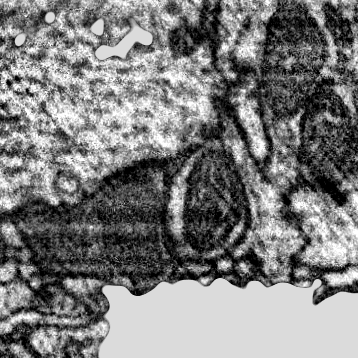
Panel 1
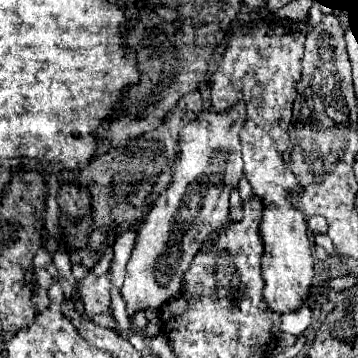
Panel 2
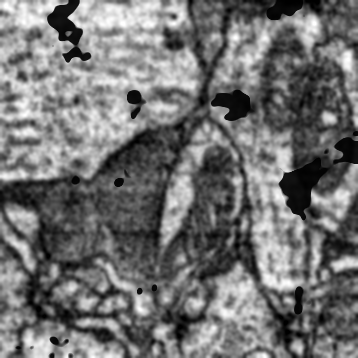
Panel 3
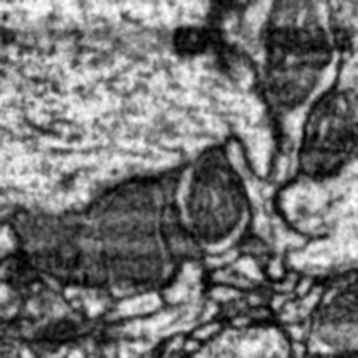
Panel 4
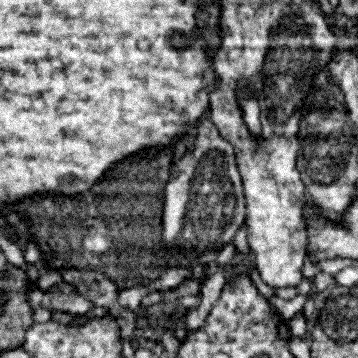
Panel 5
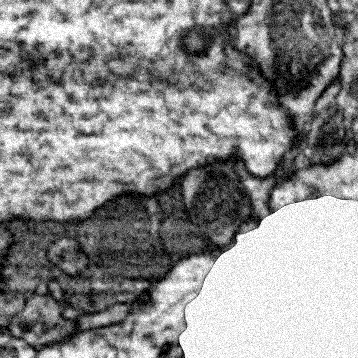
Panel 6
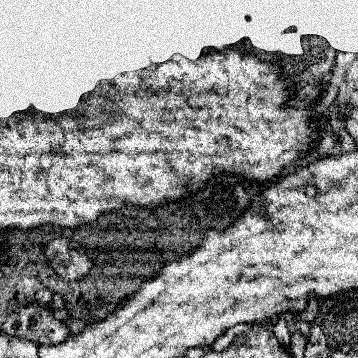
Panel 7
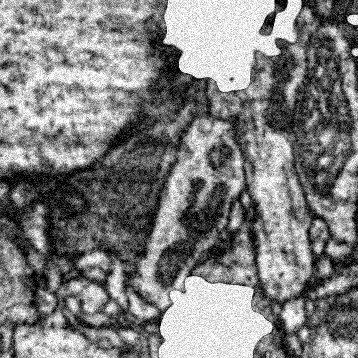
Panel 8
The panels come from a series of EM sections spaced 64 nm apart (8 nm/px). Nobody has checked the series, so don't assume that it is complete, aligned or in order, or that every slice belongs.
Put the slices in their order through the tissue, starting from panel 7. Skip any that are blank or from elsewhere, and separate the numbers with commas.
7, 6, 4, 1, 5, 3, 8, 2

